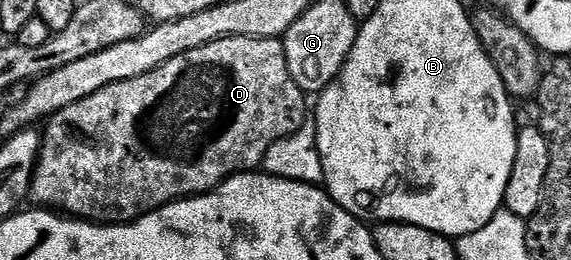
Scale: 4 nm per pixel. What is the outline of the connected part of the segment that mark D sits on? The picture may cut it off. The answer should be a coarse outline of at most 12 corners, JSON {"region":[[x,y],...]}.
{"region":[[227,36],[42,128],[28,196],[126,224],[306,123],[283,39]]}

